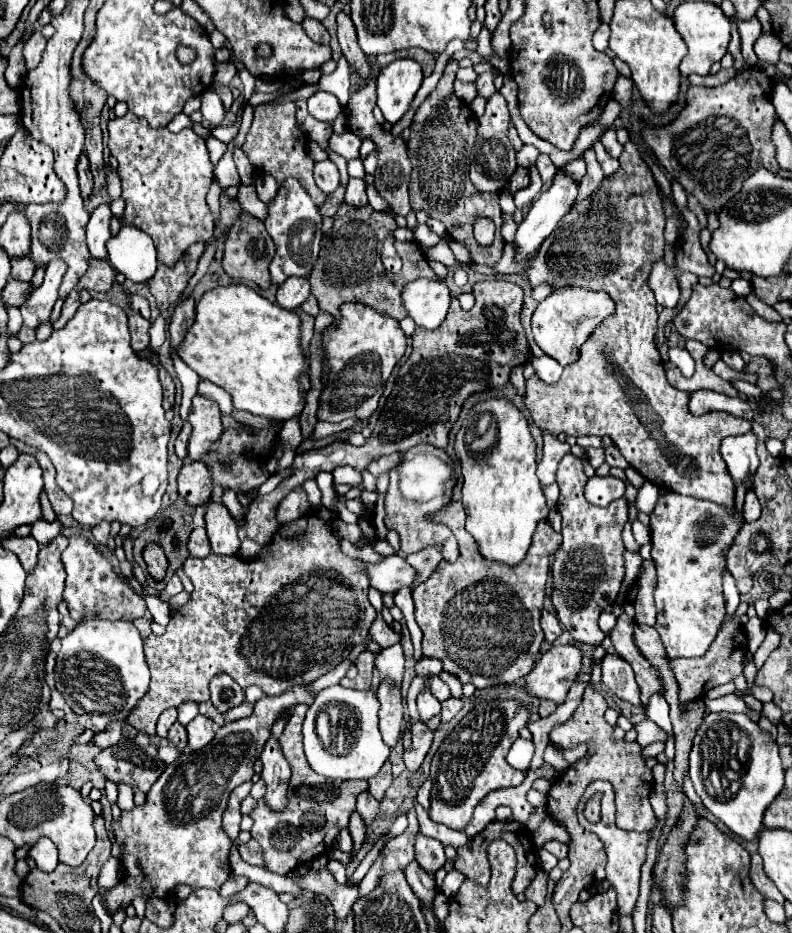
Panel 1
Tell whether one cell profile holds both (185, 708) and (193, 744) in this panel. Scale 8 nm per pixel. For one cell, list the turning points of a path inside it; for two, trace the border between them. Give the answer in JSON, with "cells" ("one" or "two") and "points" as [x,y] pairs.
{"cells":"two","points":[[186,727],[190,722],[192,722],[192,720],[194,720],[194,718],[196,718],[196,716],[198,716],[198,714],[200,714]]}

